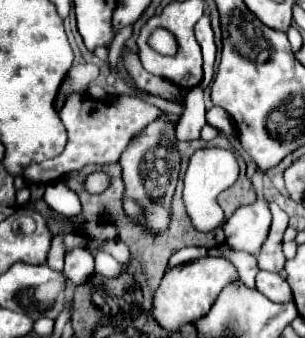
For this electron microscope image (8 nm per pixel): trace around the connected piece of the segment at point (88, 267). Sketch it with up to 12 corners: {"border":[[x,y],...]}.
{"border":[[86,247],[64,255],[64,275],[82,285],[94,275],[94,257]]}

